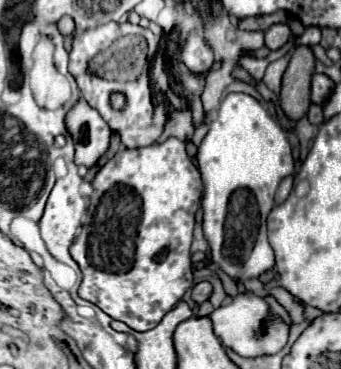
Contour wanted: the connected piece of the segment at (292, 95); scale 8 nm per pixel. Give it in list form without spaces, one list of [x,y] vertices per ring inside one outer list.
[[[296,47],[290,65],[282,77],[280,91],[280,107],[292,121],[300,121],[308,113],[312,73],[314,73],[314,55],[310,47]]]

